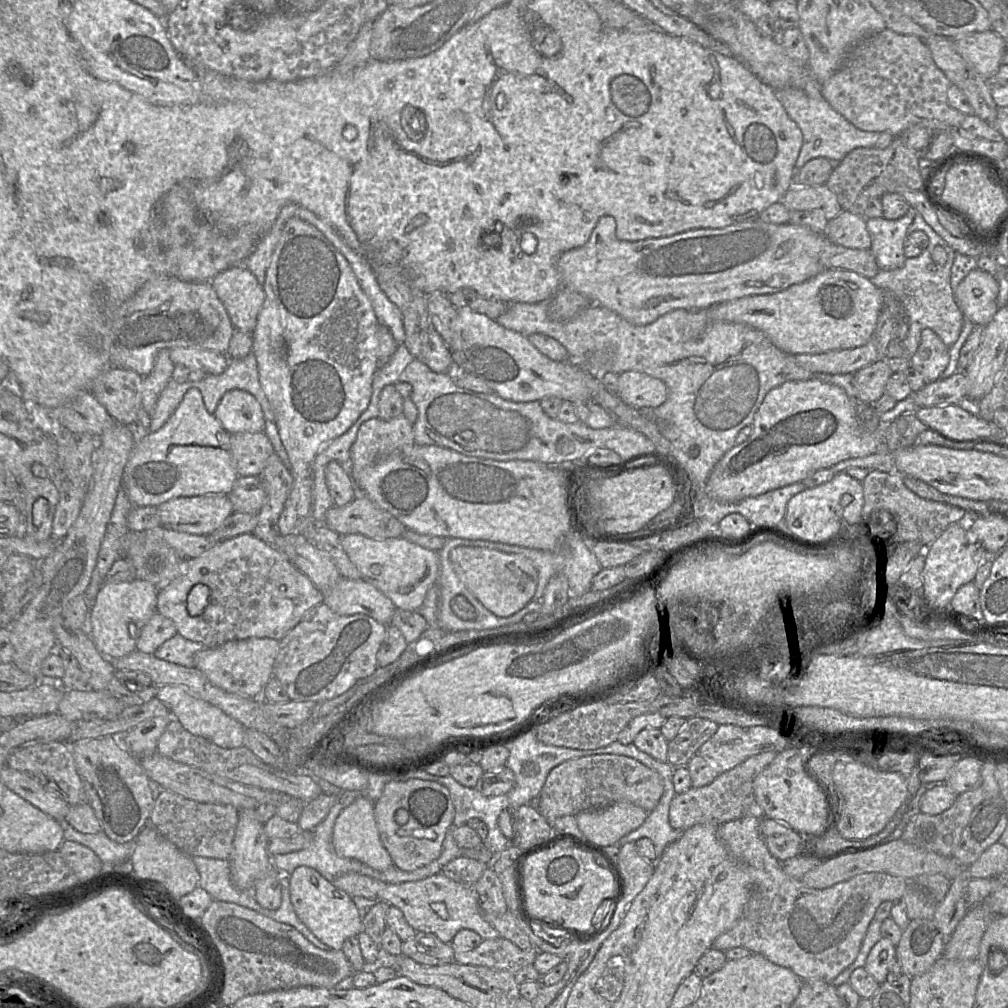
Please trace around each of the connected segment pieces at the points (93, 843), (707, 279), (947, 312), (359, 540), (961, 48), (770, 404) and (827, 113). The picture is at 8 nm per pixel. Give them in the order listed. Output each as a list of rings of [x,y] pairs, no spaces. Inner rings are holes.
[[[66,819],[59,820],[64,840],[74,841],[91,849],[103,864],[119,864],[129,860],[136,847],[135,839],[126,843],[112,841],[102,830],[83,834],[74,829]]]
[[[605,215],[599,219],[591,233],[590,238],[583,246],[565,251],[560,255],[557,260],[557,268],[560,273],[562,286],[566,286],[574,291],[584,294],[594,304],[614,311],[634,325],[643,326],[654,322],[662,315],[675,309],[707,309],[711,306],[733,301],[746,296],[774,294],[785,290],[791,285],[802,283],[816,276],[825,269],[820,262],[820,254],[828,243],[831,242],[825,237],[825,235],[814,233],[806,227],[793,225],[790,223],[780,225],[765,223],[759,219],[735,223],[724,228],[692,229],[667,237],[648,238],[639,241],[623,241],[616,237],[615,218],[610,215]]]
[[[915,214],[914,220],[908,228],[908,234],[920,230],[929,239],[928,246],[922,250],[919,256],[906,258],[904,265],[895,270],[879,270],[871,281],[875,287],[883,292],[889,292],[899,298],[904,306],[907,315],[909,330],[903,340],[904,358],[911,358],[916,352],[921,332],[930,329],[943,341],[949,348],[952,346],[961,333],[964,316],[958,308],[954,294],[951,289],[951,268],[955,259],[956,252],[931,228],[923,219],[921,214]],[[936,246],[944,247],[947,253],[947,261],[943,266],[936,266],[932,260],[931,253]]]
[[[361,534],[342,535],[342,547],[358,569],[361,579],[372,584],[387,596],[396,609],[418,611],[429,588],[439,575],[438,552],[423,548],[402,537],[373,539]]]
[[[992,29],[962,36],[954,43],[958,53],[988,81],[998,72],[1007,51],[1005,39]]]
[[[818,379],[787,381],[771,389],[756,411],[750,437],[732,449],[716,463],[707,479],[707,494],[718,501],[734,502],[764,494],[770,490],[801,482],[817,470],[876,453],[885,446],[885,425],[876,412],[871,419],[861,421],[856,413],[857,399],[851,399],[840,387]]]
[[[786,87],[776,92],[786,113],[802,132],[803,143],[795,163],[794,173],[814,158],[823,157],[838,163],[856,148],[874,147],[879,138],[879,132],[856,128],[836,112],[823,97],[811,97],[796,87]]]

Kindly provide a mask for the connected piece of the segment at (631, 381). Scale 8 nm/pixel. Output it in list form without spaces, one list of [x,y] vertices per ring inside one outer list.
[[[625,371],[619,374],[617,396],[636,409],[653,409],[666,401],[667,387],[644,372]]]

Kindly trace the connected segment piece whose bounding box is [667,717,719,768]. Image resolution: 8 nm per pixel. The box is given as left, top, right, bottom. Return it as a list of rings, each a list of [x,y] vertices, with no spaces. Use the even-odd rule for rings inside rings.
[[[688,718],[676,737],[668,742],[667,762],[675,768],[686,766],[690,759],[697,753],[698,749],[716,733],[718,726],[717,723],[706,718]]]

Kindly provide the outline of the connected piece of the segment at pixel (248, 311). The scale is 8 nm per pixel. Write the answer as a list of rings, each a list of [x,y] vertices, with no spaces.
[[[235,265],[216,275],[209,283],[224,303],[235,329],[253,333],[265,300],[264,288],[256,277],[245,265]]]

